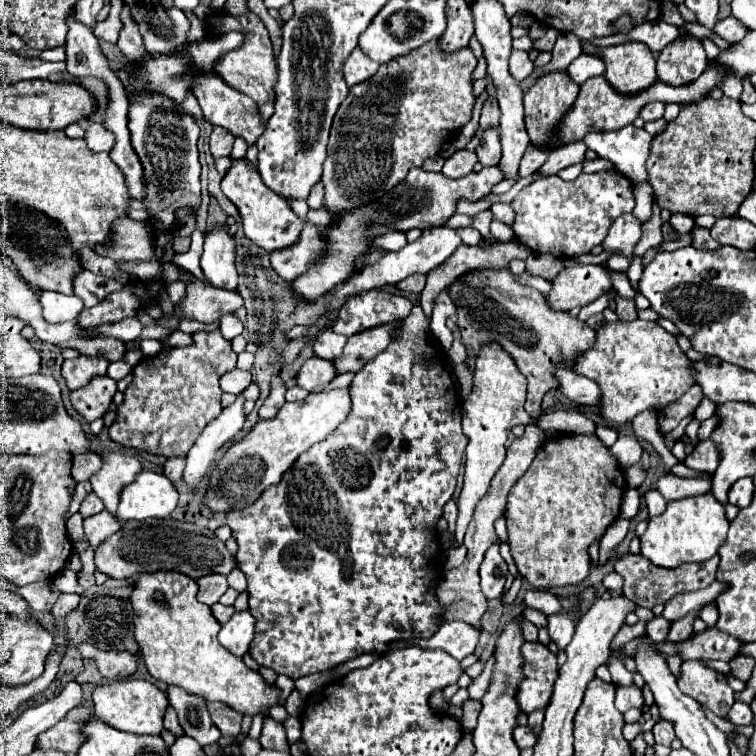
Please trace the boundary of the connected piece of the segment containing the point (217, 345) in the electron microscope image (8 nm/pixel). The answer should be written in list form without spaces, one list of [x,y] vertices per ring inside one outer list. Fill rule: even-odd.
[[[219,330],[197,332],[193,338],[195,344],[189,348],[163,348],[157,356],[143,358],[135,366],[133,382],[109,428],[113,442],[165,458],[181,456],[189,452],[205,424],[219,416],[223,394],[219,378],[235,368],[237,354]]]

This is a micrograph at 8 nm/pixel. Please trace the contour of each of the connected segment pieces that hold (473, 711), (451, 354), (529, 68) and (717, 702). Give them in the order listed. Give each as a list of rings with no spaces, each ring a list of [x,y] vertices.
[[[467,700],[465,702],[465,706],[463,706],[463,728],[465,730],[473,730],[475,728],[479,710],[481,710],[481,702],[477,702],[477,700]]]
[[[449,320],[447,326],[451,328],[454,336],[453,346],[451,346],[451,350],[447,352],[448,361],[451,362],[451,366],[459,366],[459,364],[463,364],[466,359],[466,349],[465,346],[463,346],[461,333],[457,324],[455,324],[453,320]]]
[[[513,50],[511,52],[511,58],[509,58],[509,72],[511,76],[521,82],[525,80],[531,72],[533,72],[533,62],[529,60],[529,54],[527,52],[521,52],[521,50]]]
[[[687,660],[681,664],[681,676],[677,680],[679,690],[699,704],[705,704],[713,714],[725,716],[735,702],[735,692],[727,684],[721,672],[707,668],[701,660]]]

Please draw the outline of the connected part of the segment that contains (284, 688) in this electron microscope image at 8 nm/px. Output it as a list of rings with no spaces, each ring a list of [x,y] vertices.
[[[277,676],[275,686],[281,690],[281,694],[279,694],[279,704],[285,706],[285,698],[287,698],[287,694],[293,690],[293,680],[291,680],[291,678],[285,678],[285,676]]]

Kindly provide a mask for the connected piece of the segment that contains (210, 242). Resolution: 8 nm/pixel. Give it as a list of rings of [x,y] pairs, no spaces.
[[[215,226],[205,232],[201,268],[215,288],[237,290],[237,272],[235,272],[235,240],[227,232],[227,226]]]

